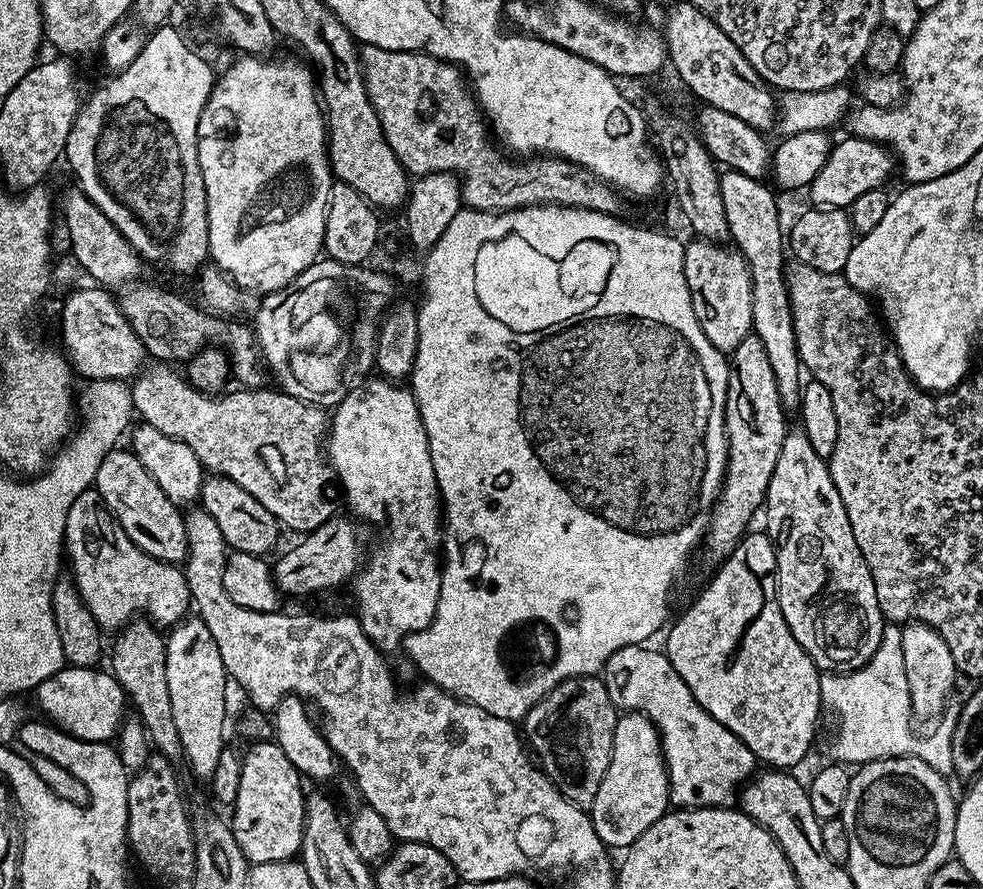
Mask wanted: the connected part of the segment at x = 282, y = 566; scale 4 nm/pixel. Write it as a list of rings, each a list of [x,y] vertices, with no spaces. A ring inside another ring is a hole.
[[[337,514],[327,520],[322,526],[307,533],[289,552],[281,554],[272,564],[272,577],[276,583],[276,589],[285,597],[288,596],[312,596],[315,592],[324,592],[327,588],[336,588],[339,584],[347,585],[355,577],[362,567],[362,552],[360,556],[360,532],[357,521],[347,515]]]

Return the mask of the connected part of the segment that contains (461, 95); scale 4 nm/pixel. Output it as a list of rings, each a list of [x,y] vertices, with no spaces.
[[[373,44],[363,45],[359,54],[368,97],[378,114],[386,142],[390,150],[394,150],[404,171],[413,177],[435,172],[455,173],[462,181],[463,203],[478,212],[512,212],[516,208],[528,208],[531,204],[561,204],[567,208],[619,213],[621,197],[616,189],[593,172],[581,168],[579,164],[571,164],[569,160],[561,160],[551,154],[525,159],[528,160],[525,164],[519,164],[516,160],[503,160],[500,157],[501,149],[488,141],[490,132],[482,109],[465,73],[456,65],[428,56],[424,52],[382,50]]]

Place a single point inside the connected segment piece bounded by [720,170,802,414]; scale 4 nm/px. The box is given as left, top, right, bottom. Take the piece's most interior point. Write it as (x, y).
(753, 218)

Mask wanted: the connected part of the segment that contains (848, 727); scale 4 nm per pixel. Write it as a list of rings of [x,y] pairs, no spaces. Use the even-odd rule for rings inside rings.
[[[885,627],[882,642],[866,666],[853,672],[821,675],[820,703],[836,715],[833,761],[845,766],[859,766],[895,756],[917,756],[938,773],[952,772],[952,739],[954,726],[960,717],[959,707],[945,707],[935,721],[936,729],[929,736],[919,736],[912,729],[914,717],[910,706],[910,686],[906,686],[899,627]]]

